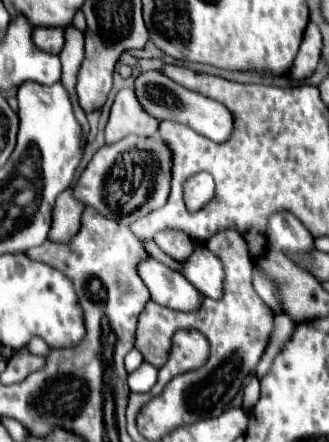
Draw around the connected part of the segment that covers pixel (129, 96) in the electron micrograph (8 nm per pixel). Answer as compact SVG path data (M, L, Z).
M124 88L116 94L110 120L105 127L105 142L116 144L116 140L122 140L128 134L136 136L156 136L158 120L152 118L136 100L132 88Z

